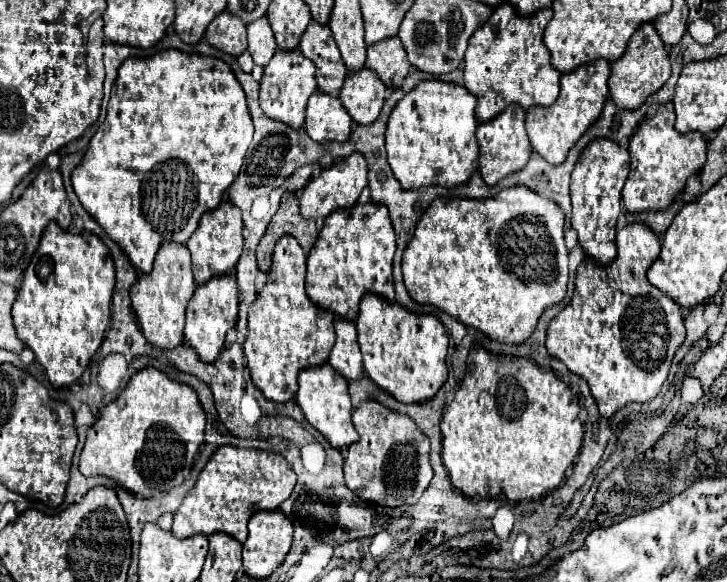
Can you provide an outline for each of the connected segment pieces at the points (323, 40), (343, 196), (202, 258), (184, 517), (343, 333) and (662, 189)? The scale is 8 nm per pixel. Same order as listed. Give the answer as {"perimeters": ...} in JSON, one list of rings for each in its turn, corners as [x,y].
{"perimeters":[[[[313,20],[305,30],[305,34],[301,36],[299,48],[317,66],[319,90],[327,94],[339,94],[343,80],[347,76],[347,68],[341,60],[339,48],[333,40],[329,26]]],[[[355,152],[353,156],[335,162],[333,166],[321,170],[319,176],[309,180],[309,184],[301,190],[301,196],[299,196],[301,216],[313,218],[313,220],[323,220],[339,208],[351,208],[357,202],[357,198],[365,186],[367,186],[367,162],[359,152]]],[[[221,202],[213,212],[205,212],[201,216],[201,224],[197,226],[197,232],[187,240],[187,248],[191,250],[193,258],[193,276],[197,284],[203,284],[211,276],[221,276],[223,272],[231,272],[241,256],[243,250],[243,220],[241,210],[231,202]]],[[[221,446],[217,448],[217,452],[213,452],[211,460],[199,474],[197,484],[175,512],[171,532],[177,538],[227,532],[239,542],[243,542],[247,538],[249,518],[257,510],[277,510],[281,502],[291,496],[295,480],[295,472],[281,454]]],[[[337,318],[335,322],[337,342],[329,354],[329,364],[341,372],[345,378],[361,378],[363,376],[363,360],[357,344],[357,328],[355,322]]],[[[659,106],[655,114],[645,118],[629,142],[631,154],[631,172],[623,188],[623,208],[627,212],[643,210],[665,210],[675,196],[685,188],[685,182],[691,174],[699,172],[705,164],[707,142],[701,132],[681,134],[673,128],[675,112]]]]}

